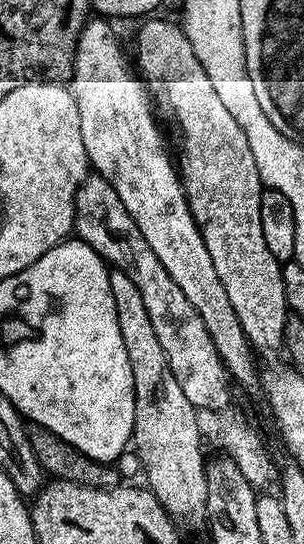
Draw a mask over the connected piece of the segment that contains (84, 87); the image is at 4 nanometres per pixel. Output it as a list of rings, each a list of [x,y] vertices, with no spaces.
[[[103,16],[88,17],[87,23],[83,26],[81,36],[77,40],[77,48],[75,49],[75,70],[71,73],[69,79],[69,89],[71,95],[77,100],[77,113],[81,115],[81,140],[85,140],[85,152],[90,169],[94,173],[101,175],[105,180],[109,180],[109,184],[113,184],[113,192],[117,192],[117,196],[121,196],[121,204],[125,204],[125,212],[129,212],[129,216],[133,216],[133,224],[137,224],[137,228],[141,228],[141,236],[145,236],[145,244],[149,244],[149,248],[153,248],[157,260],[161,260],[161,264],[165,264],[165,272],[169,272],[169,276],[173,276],[177,288],[181,288],[181,292],[185,292],[185,300],[189,300],[189,304],[193,304],[193,308],[197,308],[197,316],[201,316],[201,320],[205,320],[205,328],[209,332],[209,336],[213,336],[213,344],[217,348],[217,352],[221,356],[223,366],[226,368],[228,375],[232,379],[235,378],[247,390],[258,391],[261,386],[260,371],[255,371],[256,357],[253,355],[251,341],[245,336],[245,332],[241,328],[241,320],[237,320],[237,312],[233,312],[233,304],[229,304],[229,296],[225,296],[225,288],[221,285],[221,279],[217,277],[217,268],[213,268],[213,260],[209,257],[209,248],[205,248],[205,240],[201,236],[201,232],[197,228],[197,224],[193,220],[193,216],[189,212],[189,204],[187,197],[183,191],[183,180],[179,177],[176,163],[167,155],[167,146],[163,143],[163,134],[159,131],[159,126],[155,123],[155,118],[151,115],[153,112],[152,103],[149,101],[149,94],[146,90],[142,77],[137,76],[134,69],[127,67],[127,58],[123,55],[123,50],[119,47],[119,42],[115,39],[115,30],[111,26],[112,23]]]

